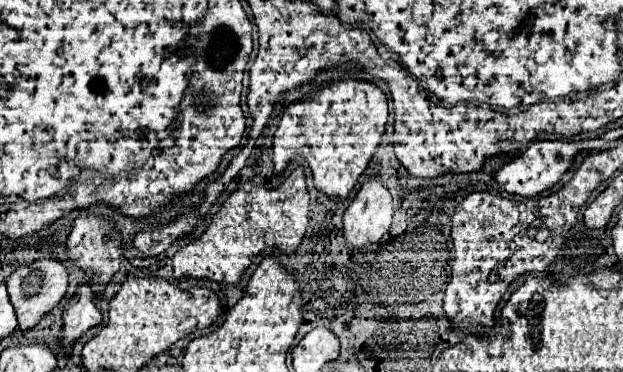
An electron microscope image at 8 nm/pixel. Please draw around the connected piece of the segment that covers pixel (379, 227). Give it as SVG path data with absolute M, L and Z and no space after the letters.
M370 178L344 212L344 240L350 250L360 250L388 232L392 224L392 196L380 178Z

